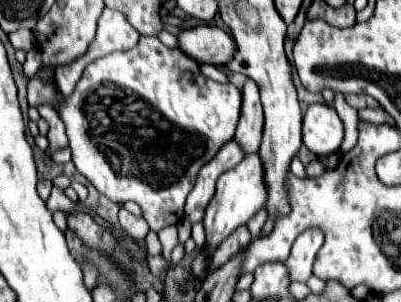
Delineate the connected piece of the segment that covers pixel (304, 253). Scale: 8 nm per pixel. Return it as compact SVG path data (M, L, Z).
M303 231L299 239L295 239L291 247L291 255L287 257L287 267L291 271L293 281L307 283L307 279L313 275L313 263L315 255L323 245L323 233L321 231Z

